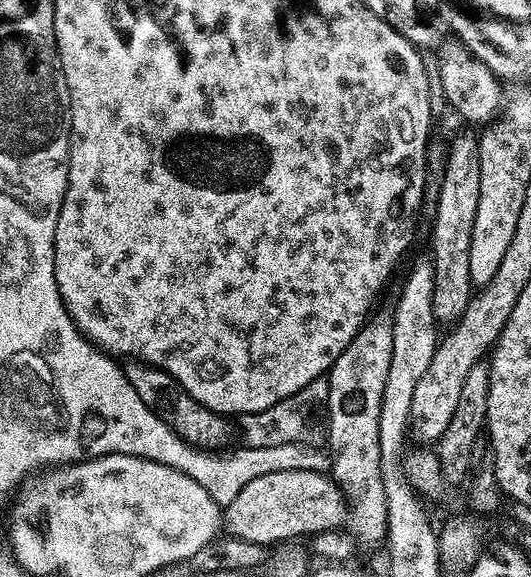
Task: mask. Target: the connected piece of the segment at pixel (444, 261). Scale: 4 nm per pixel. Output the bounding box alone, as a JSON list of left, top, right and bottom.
[431,135,479,324]

